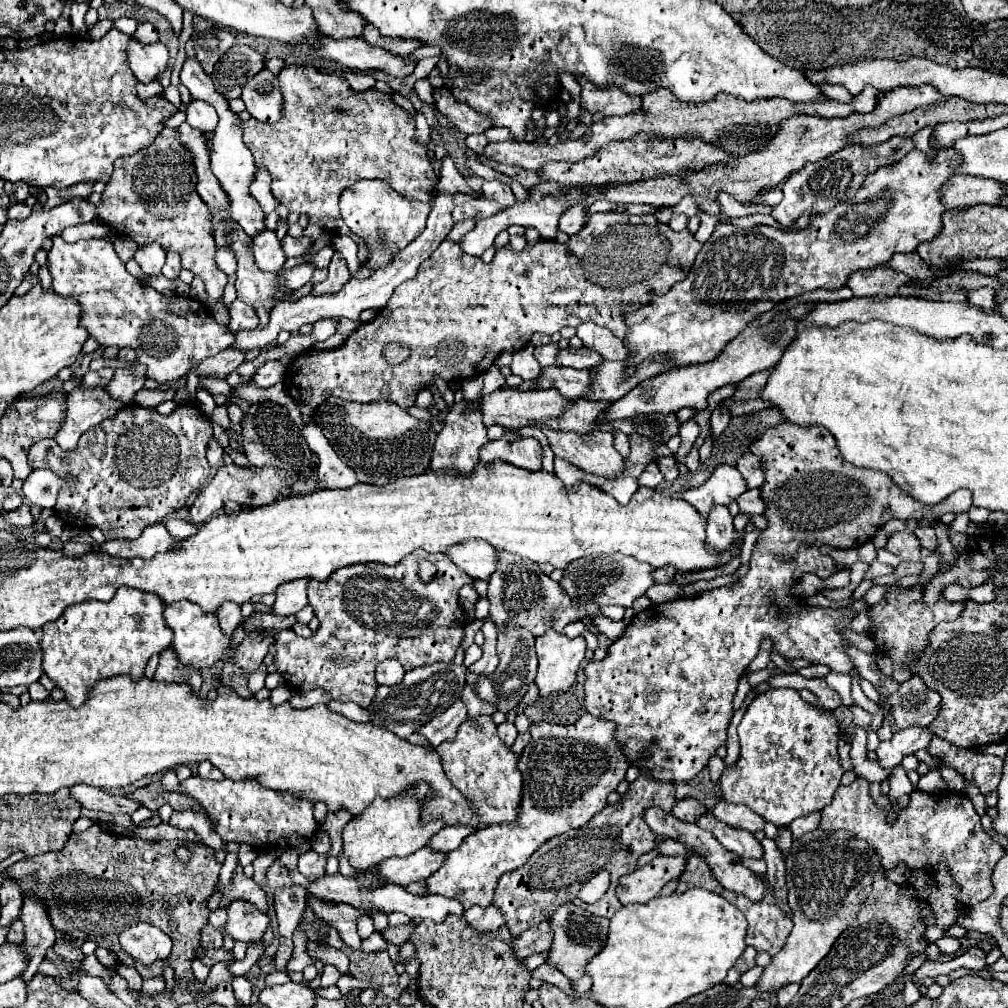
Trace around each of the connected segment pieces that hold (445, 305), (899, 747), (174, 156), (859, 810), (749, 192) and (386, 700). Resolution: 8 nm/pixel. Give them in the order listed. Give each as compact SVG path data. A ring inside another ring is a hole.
M609 212L609 214L593 214L585 226L585 230L581 230L581 234L575 234L573 238L569 238L569 242L561 244L557 240L539 240L537 244L533 246L527 246L525 250L521 252L515 252L509 244L499 248L495 252L495 258L485 264L481 258L475 258L475 256L469 256L469 254L461 254L461 248L459 244L451 242L451 240L445 240L441 242L441 246L421 264L421 270L417 272L417 276L409 282L403 282L401 286L397 286L397 290L393 292L389 304L385 310L377 312L373 322L367 322L367 324L361 324L345 342L343 346L339 348L333 348L333 350L309 350L305 354L299 354L289 366L287 366L287 372L285 372L285 388L289 392L289 396L297 402L297 406L301 408L301 418L305 424L312 422L312 416L319 404L323 404L329 396L337 396L337 398L343 398L343 400L353 400L353 402L375 402L375 400L391 400L391 402L397 402L401 408L411 408L415 406L415 398L417 394L435 380L435 376L441 376L445 382L457 382L457 380L467 380L467 378L473 378L477 374L483 374L497 358L501 352L517 352L521 348L525 348L531 340L531 336L535 332L541 332L541 334L549 334L553 336L555 332L559 332L561 328L565 326L579 326L583 322L595 322L597 326L605 326L609 328L619 340L623 340L627 336L627 326L625 326L625 320L623 320L623 314L629 314L633 310L639 310L641 306L649 304L653 296L663 296L669 292L669 288L673 284L677 284L679 280L685 280L697 254L701 250L701 244L693 238L693 234L689 230L681 230L681 232L673 232L667 224L661 224L657 222L653 216L629 216L629 214L621 214L621 212ZM389 342L401 342L405 346L411 348L411 356L401 362L399 366L389 366L383 358L383 348L385 344Z
M905 728L897 730L889 742L881 742L879 752L879 766L881 768L895 768L905 756L915 754L921 748L927 748L933 740L935 732L929 728Z
M165 128L149 148L115 162L115 170L105 184L101 202L97 204L97 216L121 238L133 238L139 246L161 242L165 250L177 252L183 268L203 278L207 302L213 306L223 296L227 274L223 274L215 264L211 214L195 188L197 172L193 156L181 144L179 132Z
M857 778L849 786L839 786L835 790L833 802L821 810L821 828L823 830L839 830L845 828L853 832L857 838L867 840L877 854L881 856L883 868L893 868L897 862L905 862L915 868L933 868L939 860L945 858L953 880L961 886L959 902L965 908L975 906L977 902L983 902L991 896L993 884L991 874L993 866L1001 860L1005 854L1003 846L995 840L991 840L983 828L981 818L973 808L973 802L963 792L939 792L939 794L927 794L921 790L915 790L911 794L909 806L901 808L893 804L893 808L899 812L899 818L893 826L885 822L885 814L869 796L869 782L863 778Z
M919 86L919 88L895 88L891 92L885 92L879 96L879 104L873 112L869 114L851 114L851 116L845 116L845 118L817 118L817 116L793 116L785 122L779 124L777 132L773 134L773 138L757 152L753 154L747 154L743 158L737 158L733 164L729 166L713 166L713 170L703 170L701 174L685 174L681 178L655 178L651 182L633 182L633 184L609 184L609 194L601 194L601 198L593 198L593 202L597 200L611 200L611 202L623 202L623 204L651 204L655 208L671 208L671 206L677 206L681 202L681 198L685 196L701 196L701 198L707 198L707 200L717 200L719 192L727 192L731 194L739 204L749 204L753 202L763 190L767 188L775 188L781 180L789 178L791 172L797 172L801 170L803 164L807 162L817 162L829 154L835 154L837 150L845 148L847 146L847 138L859 130L859 128L877 128L881 126L883 122L891 120L893 116L899 116L899 114L905 114L905 112L911 112L919 106L927 106L927 104L937 104L937 102L943 102L947 100L947 96L943 94L937 94L937 90L933 90L931 86Z
M435 662L433 666L423 666L411 672L405 672L405 678L397 686L379 686L377 698L369 706L371 722L387 728L399 738L409 738L415 730L425 726L437 714L445 712L463 692L465 668L455 666L453 662Z

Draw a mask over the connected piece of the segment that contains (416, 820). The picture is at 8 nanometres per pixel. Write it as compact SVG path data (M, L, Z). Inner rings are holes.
M415 782L415 786L393 798L375 800L359 818L351 820L343 830L343 854L349 858L351 866L355 870L367 870L387 858L407 856L427 846L429 838L437 834L441 828L445 828L441 820L435 822L431 820L427 824L421 822L421 806L427 796L429 796L429 784Z

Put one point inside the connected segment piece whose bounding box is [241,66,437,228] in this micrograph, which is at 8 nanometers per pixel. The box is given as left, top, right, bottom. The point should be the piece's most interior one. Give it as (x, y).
(328, 136)

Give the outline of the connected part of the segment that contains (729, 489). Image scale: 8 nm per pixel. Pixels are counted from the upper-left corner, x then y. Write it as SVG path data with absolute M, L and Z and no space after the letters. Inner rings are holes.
M717 466L711 478L699 486L683 492L683 500L693 504L697 512L707 518L713 504L729 504L747 490L745 478L733 466Z

